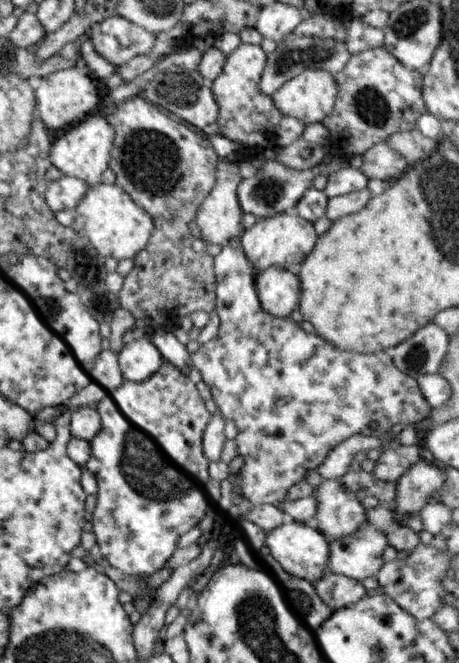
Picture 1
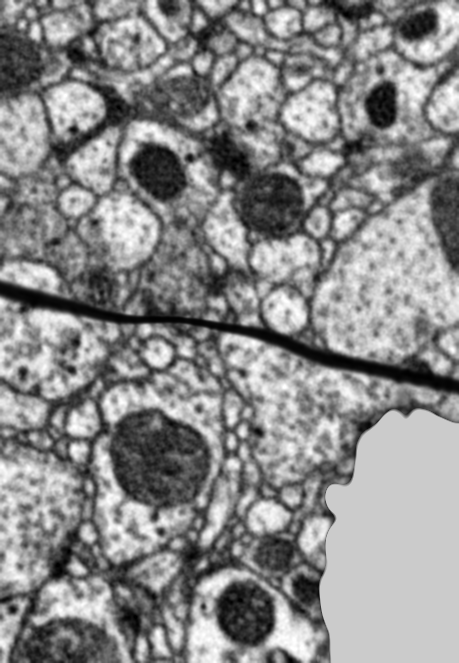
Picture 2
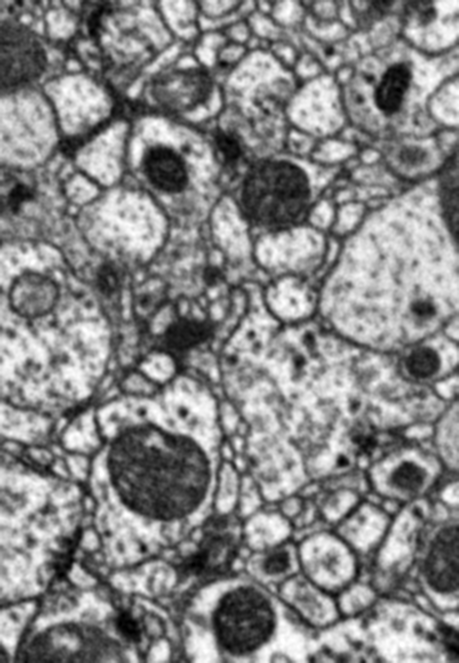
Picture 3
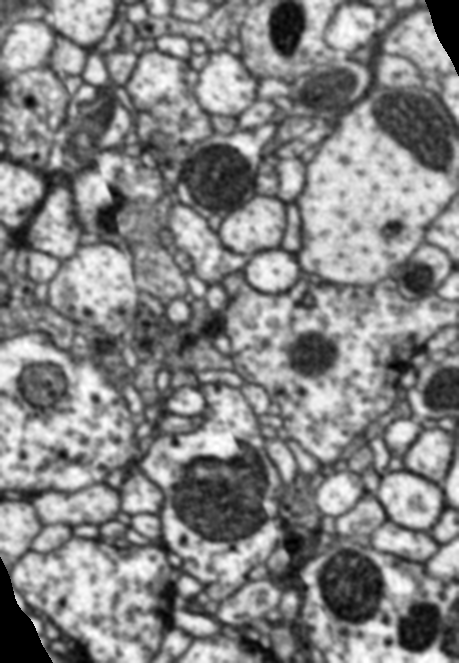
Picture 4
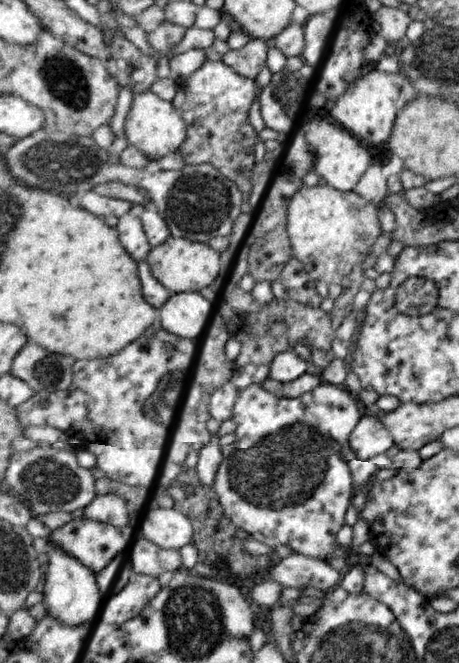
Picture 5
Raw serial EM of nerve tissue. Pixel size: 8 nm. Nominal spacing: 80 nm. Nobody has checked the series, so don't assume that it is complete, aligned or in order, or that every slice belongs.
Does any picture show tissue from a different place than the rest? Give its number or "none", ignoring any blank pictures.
none

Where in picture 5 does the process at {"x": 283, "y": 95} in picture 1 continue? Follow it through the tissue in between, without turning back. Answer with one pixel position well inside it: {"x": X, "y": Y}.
{"x": 153, "y": 127}

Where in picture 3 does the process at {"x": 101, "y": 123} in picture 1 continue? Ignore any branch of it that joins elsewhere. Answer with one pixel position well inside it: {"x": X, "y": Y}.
{"x": 102, "y": 157}

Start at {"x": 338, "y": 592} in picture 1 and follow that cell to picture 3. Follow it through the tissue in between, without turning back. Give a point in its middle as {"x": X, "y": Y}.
{"x": 360, "y": 595}

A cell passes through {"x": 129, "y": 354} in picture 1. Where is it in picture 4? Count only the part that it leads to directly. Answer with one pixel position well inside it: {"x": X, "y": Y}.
{"x": 187, "y": 401}

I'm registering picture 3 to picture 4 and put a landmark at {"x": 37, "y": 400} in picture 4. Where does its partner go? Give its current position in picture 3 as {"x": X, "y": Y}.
{"x": 25, "y": 310}

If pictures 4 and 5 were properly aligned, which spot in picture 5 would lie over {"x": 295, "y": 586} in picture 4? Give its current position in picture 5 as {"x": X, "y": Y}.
{"x": 249, "y": 576}

